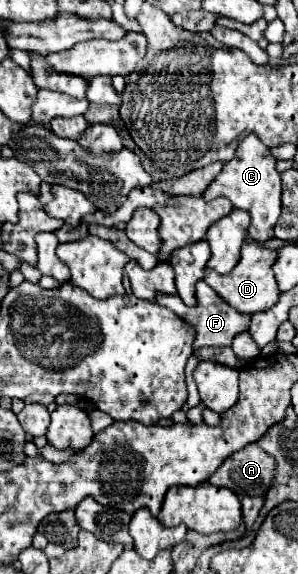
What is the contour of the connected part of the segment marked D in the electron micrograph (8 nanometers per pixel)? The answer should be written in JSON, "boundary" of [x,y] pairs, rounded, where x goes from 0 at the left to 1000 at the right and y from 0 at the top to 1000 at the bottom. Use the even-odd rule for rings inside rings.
{"boundary":[[[836,420],[822,423],[822,430],[812,430],[802,458],[782,465],[782,476],[735,479],[715,469],[688,465],[681,490],[701,500],[715,500],[735,510],[735,517],[748,517],[748,524],[782,538],[795,538],[802,545],[836,545],[836,549],[869,545],[869,542],[909,538],[909,531],[923,531],[923,524],[936,524],[936,514],[943,514],[930,486],[909,472],[916,455],[923,455],[916,434],[883,434],[883,430],[862,430],[849,420]]]}

